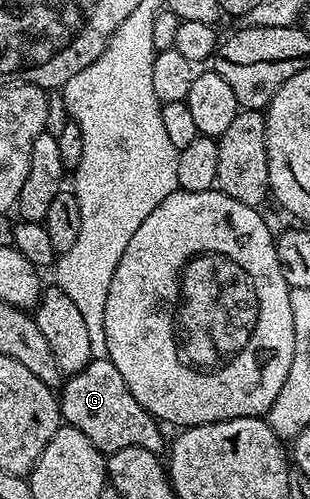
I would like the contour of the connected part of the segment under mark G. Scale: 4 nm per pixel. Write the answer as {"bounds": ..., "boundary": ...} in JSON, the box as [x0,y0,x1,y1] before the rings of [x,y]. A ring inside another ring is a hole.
{"bounds":[59,357,167,455],"boundary":[[[108,357],[89,361],[83,371],[68,378],[60,390],[59,404],[64,424],[83,431],[101,453],[123,451],[123,447],[143,447],[158,455],[166,452],[167,437],[165,441],[162,426],[141,406],[139,399],[131,395],[127,383],[123,383],[123,375],[119,375],[119,367]]]}

